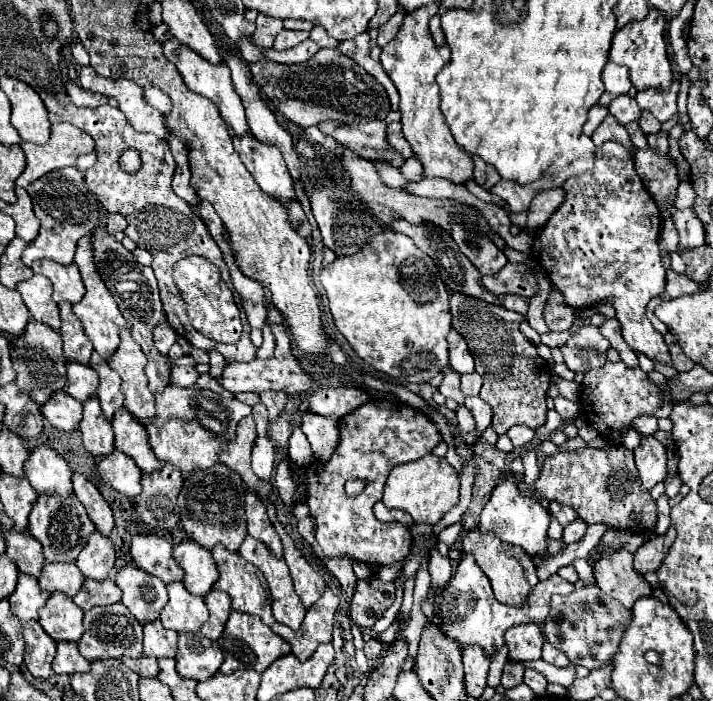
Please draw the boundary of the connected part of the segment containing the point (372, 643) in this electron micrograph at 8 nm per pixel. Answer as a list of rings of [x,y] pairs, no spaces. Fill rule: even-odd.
[[[371,638],[369,642],[365,642],[365,656],[367,656],[367,660],[375,660],[375,658],[379,658],[381,656],[381,652],[383,652],[383,644],[379,642],[379,640],[375,640],[375,638]]]

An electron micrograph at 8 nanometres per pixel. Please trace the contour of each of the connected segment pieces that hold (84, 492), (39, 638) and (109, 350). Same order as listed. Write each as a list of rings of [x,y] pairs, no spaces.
[[[73,474],[71,478],[73,482],[73,492],[75,496],[81,500],[81,504],[85,506],[89,518],[93,520],[95,528],[103,534],[103,536],[109,536],[109,532],[113,530],[115,526],[115,520],[113,520],[113,512],[109,508],[109,504],[103,500],[103,496],[99,494],[99,490],[83,476],[83,474]]]
[[[37,620],[23,624],[23,636],[25,636],[23,664],[35,678],[47,680],[49,676],[53,676],[51,662],[55,658],[55,640],[41,628]]]
[[[91,234],[89,236],[83,236],[79,242],[77,242],[77,254],[75,254],[75,264],[79,266],[81,270],[81,276],[83,276],[83,282],[85,282],[85,288],[87,288],[87,294],[83,296],[81,302],[73,304],[73,312],[75,316],[81,320],[83,328],[85,328],[85,334],[89,336],[89,340],[93,342],[95,350],[103,356],[103,358],[109,358],[117,346],[119,346],[119,330],[121,328],[129,328],[129,322],[123,318],[123,314],[119,312],[117,308],[117,302],[113,298],[113,294],[105,288],[99,272],[97,272],[97,266],[95,266],[95,260],[93,260],[93,242],[91,242]]]

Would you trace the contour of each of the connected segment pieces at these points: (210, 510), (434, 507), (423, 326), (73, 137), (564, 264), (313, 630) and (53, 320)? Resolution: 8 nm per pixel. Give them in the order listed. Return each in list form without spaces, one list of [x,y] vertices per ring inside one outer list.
[[[215,464],[213,468],[197,468],[193,472],[177,498],[179,516],[183,522],[183,530],[187,538],[195,540],[203,548],[211,550],[215,544],[223,544],[229,552],[237,552],[243,538],[247,536],[245,524],[245,494],[247,486],[237,472],[227,468],[225,464]]]
[[[425,454],[415,462],[395,466],[387,478],[383,504],[411,514],[417,524],[437,524],[459,502],[459,478],[445,458]]]
[[[385,230],[379,236],[373,236],[371,244],[361,248],[361,252],[337,258],[329,266],[325,266],[319,280],[325,288],[337,330],[345,336],[351,348],[375,370],[385,372],[393,378],[401,378],[405,382],[421,384],[429,382],[435,374],[443,372],[443,368],[449,366],[445,340],[451,330],[449,292],[439,276],[433,258],[425,256],[425,252],[421,252],[409,236]]]
[[[51,124],[49,142],[19,142],[19,146],[25,152],[27,166],[15,184],[19,188],[27,188],[33,180],[51,170],[75,166],[77,156],[93,152],[93,138],[71,124]]]
[[[605,142],[595,150],[595,166],[591,172],[569,178],[565,184],[565,200],[559,210],[549,218],[545,228],[535,234],[531,254],[547,270],[549,280],[563,292],[565,302],[573,308],[587,308],[595,302],[609,300],[617,310],[617,320],[621,322],[621,332],[629,348],[637,354],[645,354],[651,360],[671,364],[671,356],[663,334],[659,334],[649,318],[645,316],[647,302],[665,292],[665,268],[659,256],[659,232],[661,232],[661,212],[655,200],[645,192],[645,184],[635,172],[633,160],[625,146],[619,142]]]
[[[325,588],[323,596],[307,610],[305,620],[299,630],[291,630],[279,622],[275,622],[271,626],[271,630],[275,634],[279,634],[283,640],[287,640],[291,644],[293,654],[301,662],[305,662],[319,644],[331,642],[333,614],[335,614],[337,606],[339,606],[339,598],[329,588]]]
[[[33,274],[29,280],[23,280],[21,284],[17,284],[17,290],[21,292],[23,302],[35,320],[49,324],[53,330],[61,328],[59,308],[51,298],[53,286],[45,276]]]

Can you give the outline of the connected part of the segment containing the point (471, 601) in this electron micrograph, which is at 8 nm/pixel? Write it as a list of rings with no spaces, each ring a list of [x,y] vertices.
[[[463,556],[455,578],[449,580],[449,584],[445,584],[445,588],[437,594],[437,608],[435,608],[435,618],[439,620],[437,626],[441,628],[441,632],[445,632],[445,636],[449,636],[451,640],[457,640],[457,644],[461,644],[461,648],[467,646],[481,646],[483,652],[487,656],[493,656],[503,644],[505,644],[505,630],[509,630],[511,626],[517,624],[543,624],[547,614],[549,614],[549,602],[553,594],[569,594],[573,592],[575,586],[567,580],[563,580],[559,574],[553,574],[553,578],[543,580],[537,584],[537,588],[531,592],[531,596],[527,596],[527,602],[521,606],[507,606],[495,600],[493,592],[491,592],[491,584],[487,580],[487,576],[481,572],[481,568],[477,566],[473,556]]]

